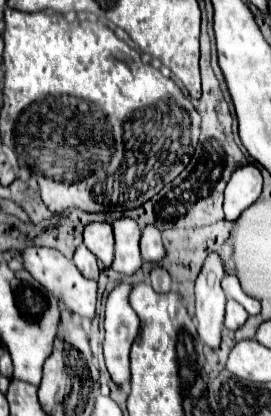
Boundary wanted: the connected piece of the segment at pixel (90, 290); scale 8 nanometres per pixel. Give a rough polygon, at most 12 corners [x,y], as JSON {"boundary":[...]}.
{"boundary":[[28,246],[22,268],[82,318],[94,318],[96,282],[62,252]]}

